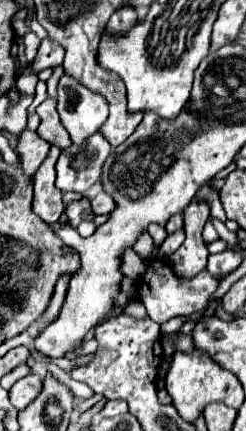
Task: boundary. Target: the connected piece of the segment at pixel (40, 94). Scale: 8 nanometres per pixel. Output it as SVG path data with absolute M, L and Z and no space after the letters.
M39 80L35 88L34 103L30 105L28 113L32 113L32 111L34 111L42 101L46 101L46 99L48 99L48 93L46 93L46 81Z

